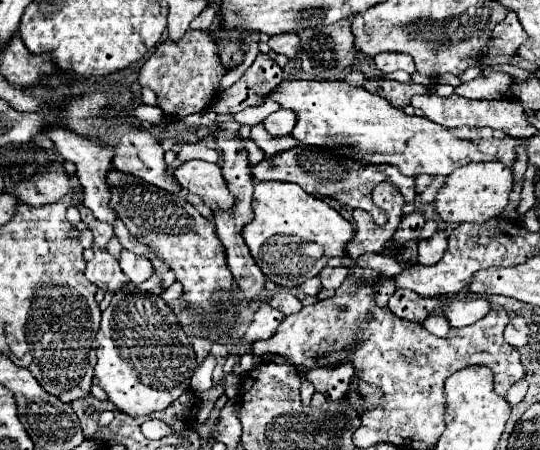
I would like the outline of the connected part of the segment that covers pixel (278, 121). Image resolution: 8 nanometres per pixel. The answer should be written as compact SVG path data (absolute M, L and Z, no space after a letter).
M279 109L271 113L263 125L265 129L269 129L269 133L273 133L275 137L281 137L281 135L289 135L295 123L297 123L297 113L291 113L291 109Z

